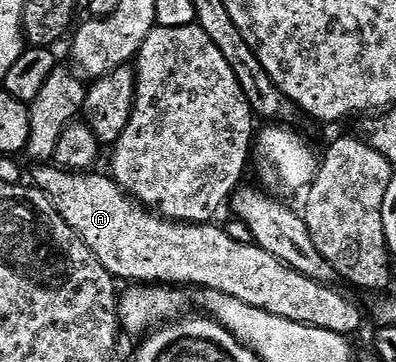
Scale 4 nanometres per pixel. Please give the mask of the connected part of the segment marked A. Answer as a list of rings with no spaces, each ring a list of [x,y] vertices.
[[[39,164],[34,167],[34,185],[47,195],[47,199],[57,208],[61,220],[77,232],[77,236],[101,260],[104,268],[123,284],[176,284],[178,287],[191,286],[215,290],[225,298],[241,300],[241,304],[249,304],[253,308],[261,308],[265,312],[273,312],[273,316],[281,316],[285,320],[293,320],[297,324],[305,324],[313,328],[325,328],[325,332],[337,332],[344,336],[352,336],[365,322],[365,310],[358,306],[347,294],[338,290],[338,285],[309,280],[309,276],[301,276],[289,264],[281,264],[277,256],[269,256],[260,246],[237,244],[228,236],[222,225],[206,222],[172,222],[162,217],[124,194],[115,179],[100,172],[72,172],[62,170],[54,164]]]

